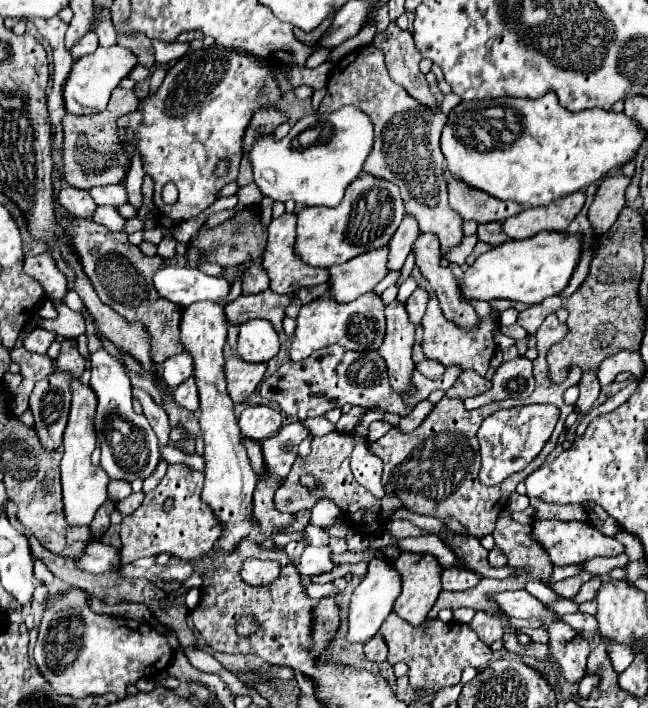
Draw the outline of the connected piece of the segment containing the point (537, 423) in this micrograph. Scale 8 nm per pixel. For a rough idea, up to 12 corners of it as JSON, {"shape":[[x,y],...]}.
{"shape":[[516,406],[478,430],[478,480],[504,482],[550,438],[558,408]]}

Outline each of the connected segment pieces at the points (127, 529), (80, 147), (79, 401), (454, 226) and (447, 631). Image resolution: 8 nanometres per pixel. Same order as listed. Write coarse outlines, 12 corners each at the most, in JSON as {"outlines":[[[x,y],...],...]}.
{"outlines":[[[170,464],[120,524],[122,560],[190,562],[224,532],[204,474]],[[116,88],[104,112],[66,114],[64,180],[88,190],[124,182],[118,120],[136,112]],[[70,380],[62,492],[68,524],[86,526],[108,496],[108,474],[92,466],[97,397]],[[372,44],[334,64],[320,112],[374,122],[364,172],[398,184],[444,252],[464,238],[448,206],[440,132],[388,78]],[[392,612],[380,634],[420,690],[460,682],[492,660],[470,624]]]}

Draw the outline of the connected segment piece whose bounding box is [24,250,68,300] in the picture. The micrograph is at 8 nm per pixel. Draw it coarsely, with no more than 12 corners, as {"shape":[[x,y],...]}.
{"shape":[[52,250],[24,260],[24,272],[44,286],[50,300],[66,294]]}

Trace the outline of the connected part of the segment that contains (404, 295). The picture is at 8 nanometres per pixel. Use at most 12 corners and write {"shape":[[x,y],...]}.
{"shape":[[408,276],[400,284],[398,300],[408,300],[418,288],[416,280]]}

